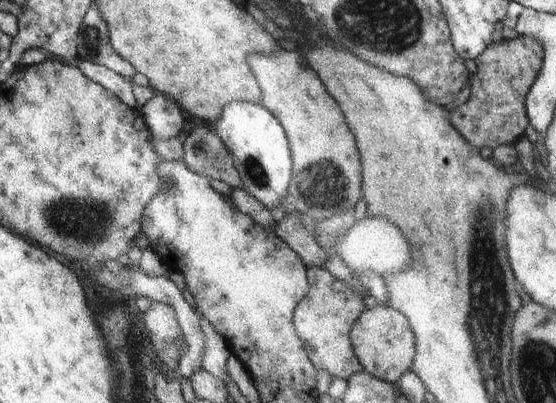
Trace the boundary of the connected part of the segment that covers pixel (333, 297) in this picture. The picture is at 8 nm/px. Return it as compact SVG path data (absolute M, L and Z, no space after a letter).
M313 267L308 269L309 292L296 306L293 322L308 350L309 358L317 370L325 370L337 378L349 378L363 370L363 366L352 347L350 332L352 324L366 309L361 296L347 283L337 280L327 269Z

